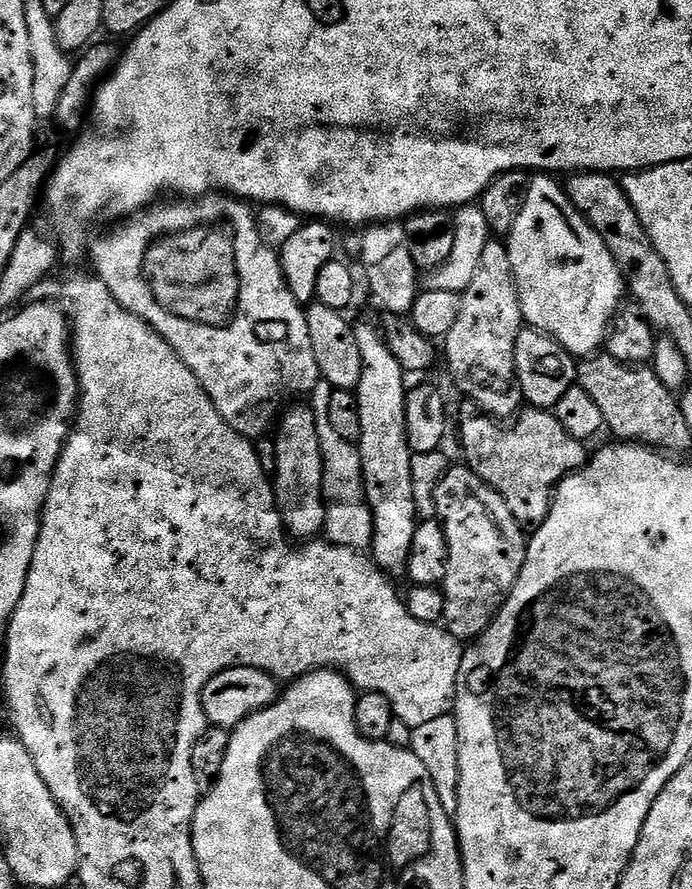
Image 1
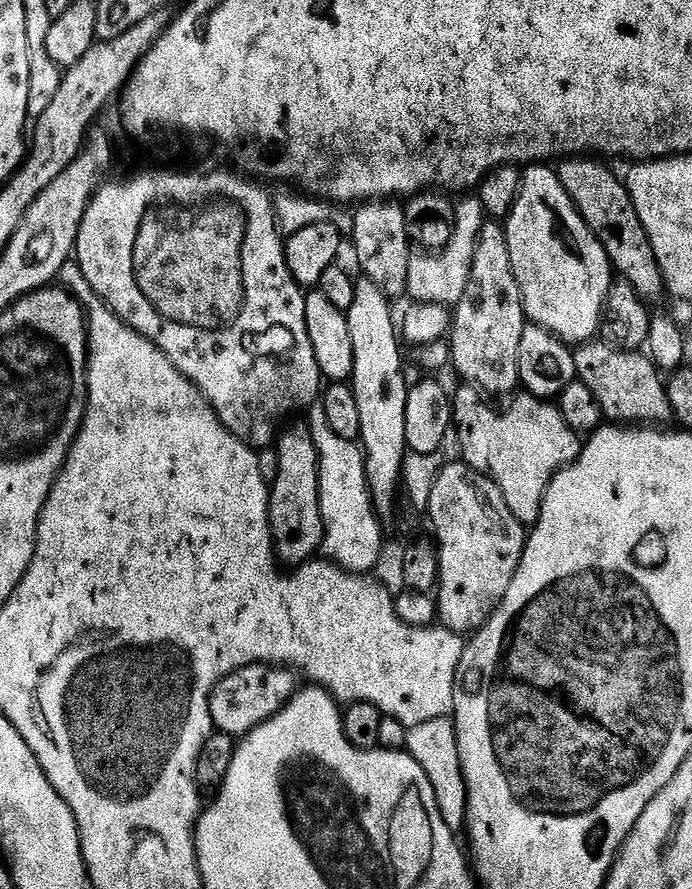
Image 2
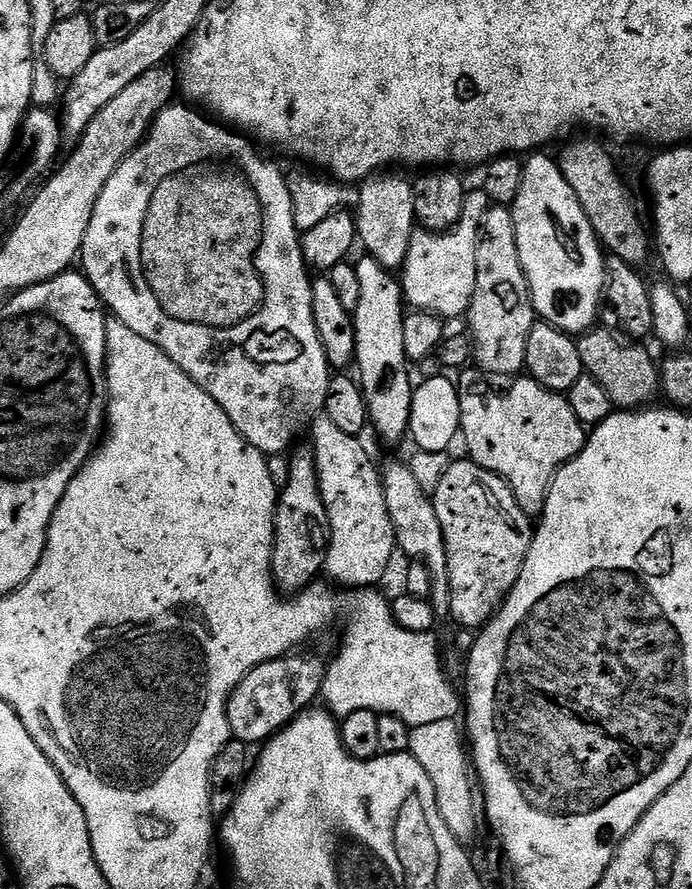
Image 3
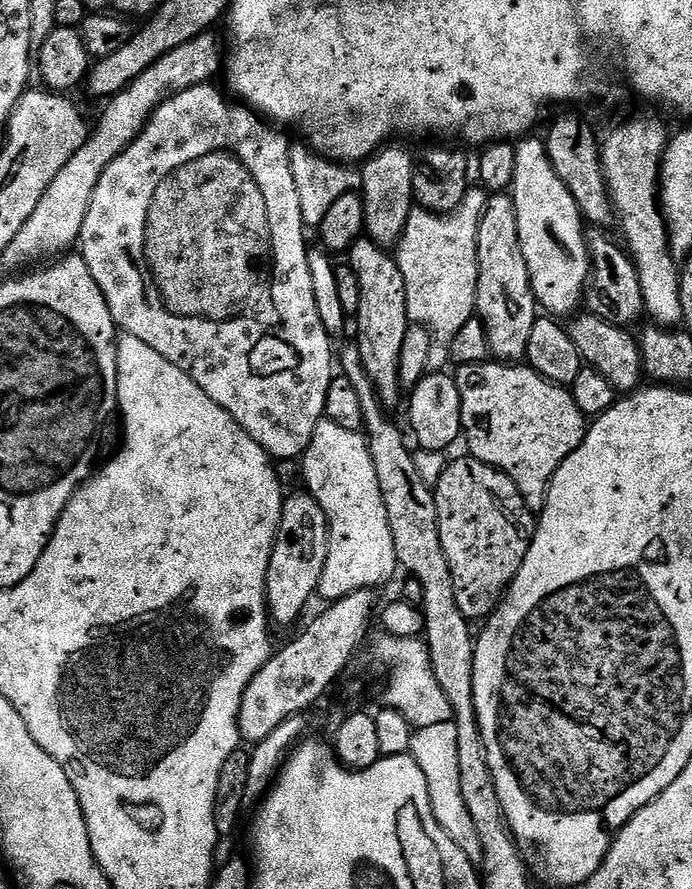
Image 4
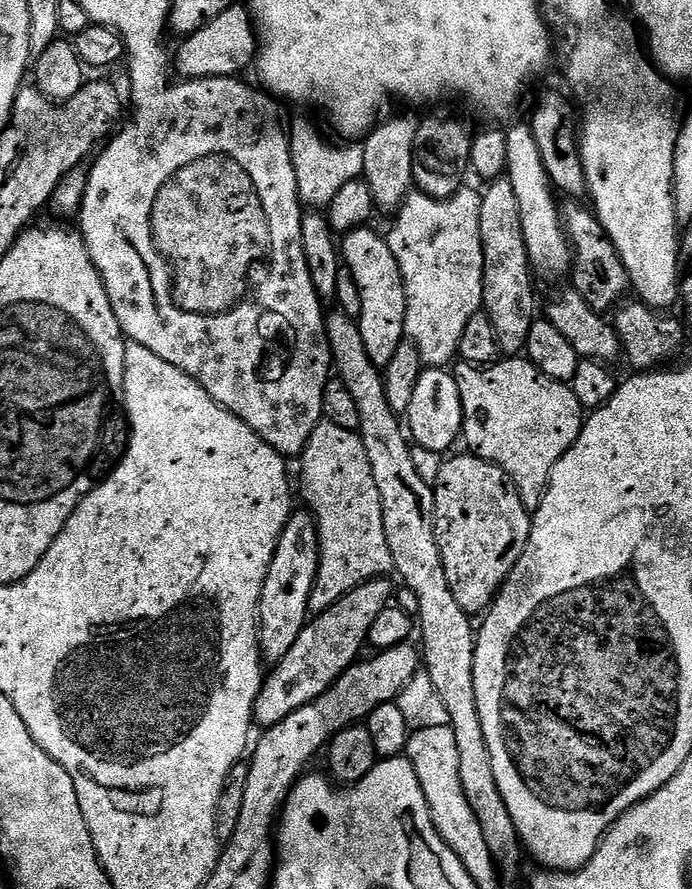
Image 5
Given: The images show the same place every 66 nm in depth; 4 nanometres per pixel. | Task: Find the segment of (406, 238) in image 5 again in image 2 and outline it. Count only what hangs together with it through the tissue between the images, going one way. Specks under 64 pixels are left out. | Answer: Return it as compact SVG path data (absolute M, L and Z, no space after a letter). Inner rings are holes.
M479 199L459 201L456 209L456 229L450 242L443 250L433 251L431 254L413 255L408 275L407 295L417 304L434 302L455 306L462 298L466 286L470 282L470 270L474 262L474 250L480 237L482 226L486 223L484 207Z

